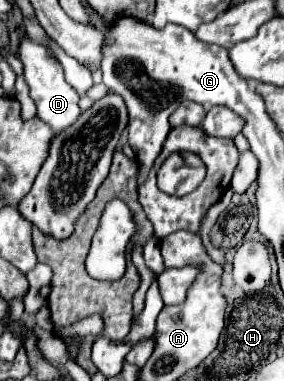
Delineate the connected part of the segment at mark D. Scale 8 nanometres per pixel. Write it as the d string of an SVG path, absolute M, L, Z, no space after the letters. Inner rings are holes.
M25 37L21 41L21 49L19 49L19 59L25 65L25 81L31 87L31 97L37 103L37 117L41 121L45 121L55 135L59 135L63 129L67 129L69 125L73 125L79 115L79 93L65 81L61 63L53 59L53 55L49 53L47 47L43 45L33 45L29 37Z

